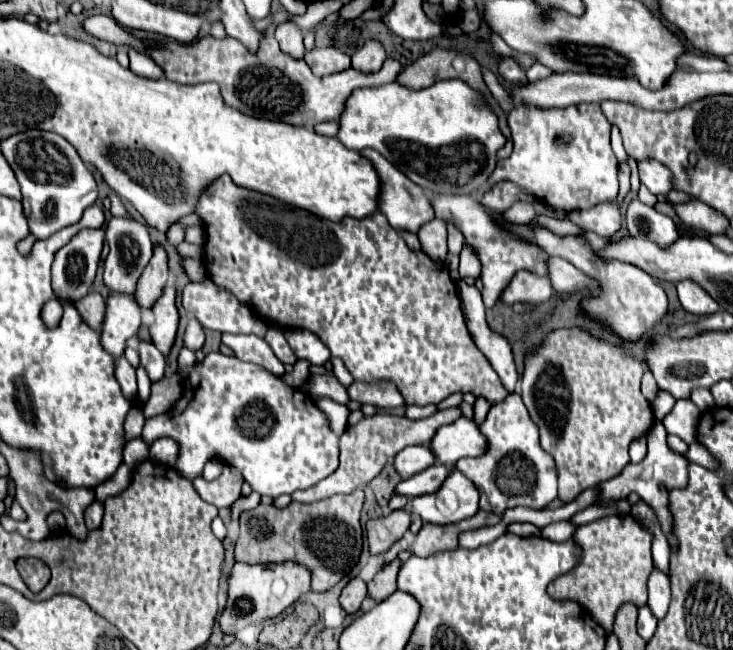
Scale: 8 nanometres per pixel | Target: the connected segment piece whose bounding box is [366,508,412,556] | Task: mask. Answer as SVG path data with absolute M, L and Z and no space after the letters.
M404 508L394 510L384 518L370 520L366 524L366 528L368 528L372 556L386 552L394 542L398 542L404 536L404 532L410 528L410 522L412 522L412 516L408 516L408 512L404 512Z

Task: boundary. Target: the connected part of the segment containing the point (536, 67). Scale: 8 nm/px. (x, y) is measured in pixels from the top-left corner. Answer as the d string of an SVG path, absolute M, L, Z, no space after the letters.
M532 64L530 68L528 68L528 80L530 82L535 82L537 80L546 78L552 74L552 70L547 68L546 66L542 66L542 64Z

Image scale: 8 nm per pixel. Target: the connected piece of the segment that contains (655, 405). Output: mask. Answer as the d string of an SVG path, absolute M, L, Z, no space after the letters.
M658 390L656 398L652 400L652 410L654 410L656 420L662 420L662 418L664 418L672 408L674 408L674 404L676 404L676 400L672 400L672 396L670 396L668 392Z

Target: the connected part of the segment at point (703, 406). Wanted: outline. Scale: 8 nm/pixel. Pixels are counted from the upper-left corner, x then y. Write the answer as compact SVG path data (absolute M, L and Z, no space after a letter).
M698 388L698 390L692 392L692 402L698 406L700 412L704 412L704 410L708 410L708 408L714 406L714 398L712 398L710 390L702 390L702 388Z

